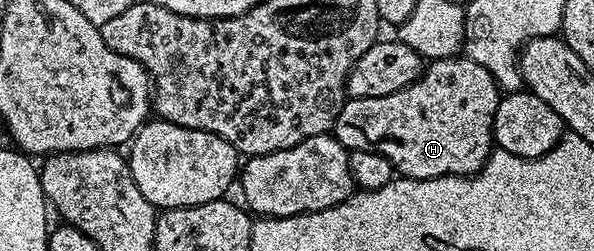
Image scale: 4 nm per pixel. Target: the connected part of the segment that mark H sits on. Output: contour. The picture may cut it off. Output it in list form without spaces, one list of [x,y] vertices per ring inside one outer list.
[[[466,56],[438,58],[427,63],[420,78],[408,87],[374,99],[349,97],[338,112],[334,136],[344,149],[378,152],[390,160],[393,171],[405,178],[444,178],[447,174],[479,174],[494,149],[492,129],[502,91],[494,76]]]

